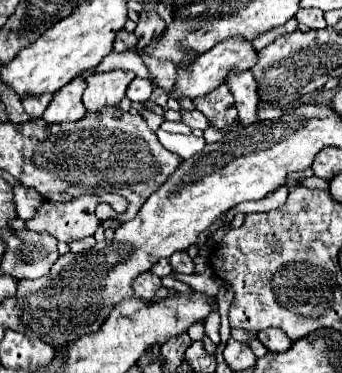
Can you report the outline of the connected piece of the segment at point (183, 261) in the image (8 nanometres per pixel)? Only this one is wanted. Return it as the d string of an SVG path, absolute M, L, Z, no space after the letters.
M177 252L177 254L173 254L173 258L169 258L171 260L171 266L177 270L177 272L181 272L181 274L193 274L193 270L195 270L195 264L193 264L193 260L187 256L187 252Z

